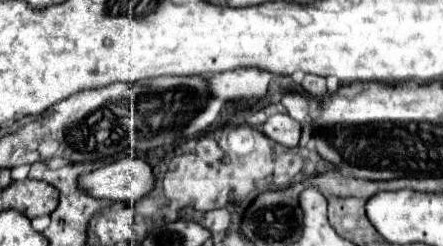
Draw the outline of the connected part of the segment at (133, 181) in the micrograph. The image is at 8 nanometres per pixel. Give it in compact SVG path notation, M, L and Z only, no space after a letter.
M126 157L80 177L80 189L96 199L136 203L154 189L156 175L152 167L138 159Z

